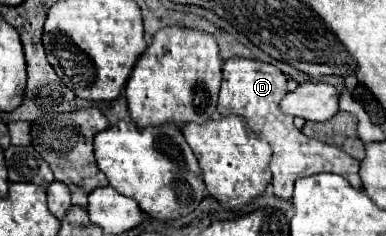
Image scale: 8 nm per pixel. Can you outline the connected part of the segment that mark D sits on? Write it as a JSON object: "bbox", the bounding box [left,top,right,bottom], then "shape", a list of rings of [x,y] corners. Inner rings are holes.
{"bbox":[218,58,360,200],"shape":[[[228,58],[224,62],[224,76],[222,76],[222,88],[220,88],[220,98],[218,98],[218,112],[222,116],[238,114],[244,116],[250,128],[268,140],[272,146],[272,160],[270,160],[270,170],[272,170],[272,188],[274,194],[288,200],[292,196],[294,182],[302,176],[312,176],[316,172],[334,172],[344,176],[354,188],[360,188],[360,176],[358,176],[358,160],[348,156],[344,150],[322,144],[320,140],[308,138],[298,130],[292,122],[292,116],[286,116],[280,112],[280,100],[288,94],[286,88],[288,78],[274,68],[268,62],[260,60],[248,60],[248,58]]]}

